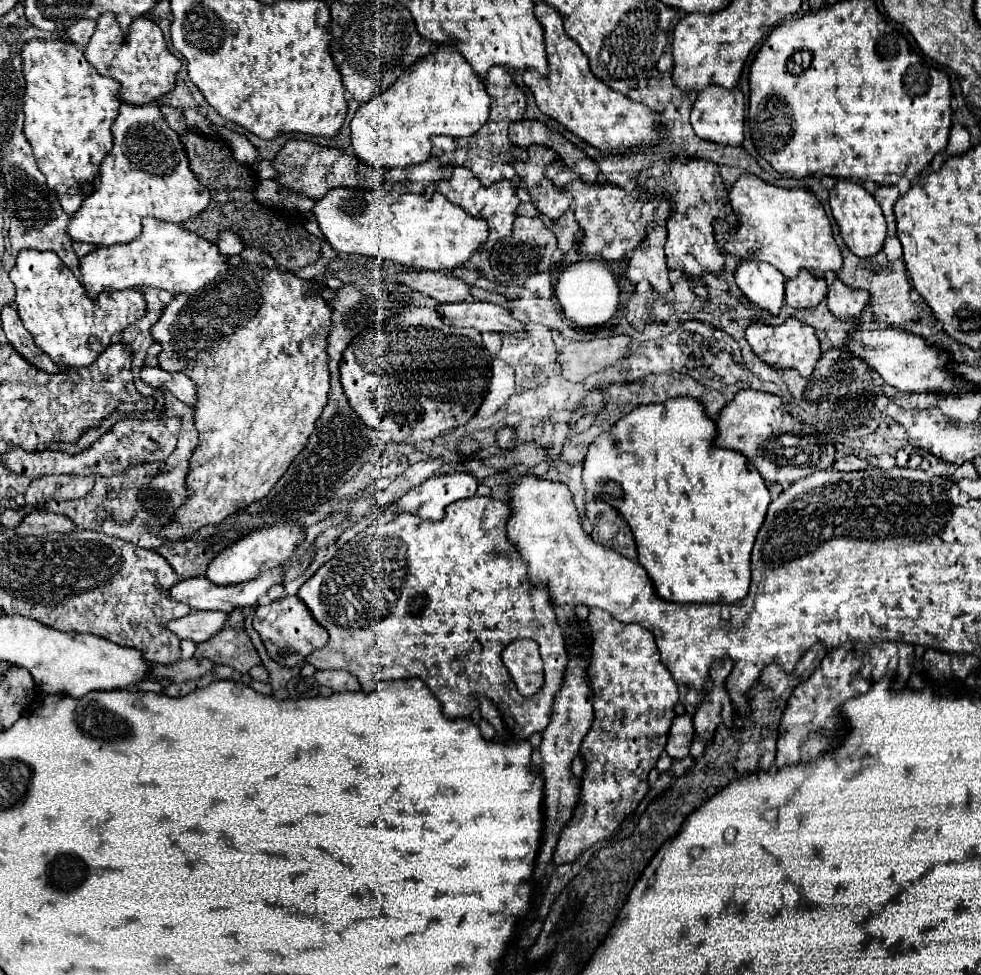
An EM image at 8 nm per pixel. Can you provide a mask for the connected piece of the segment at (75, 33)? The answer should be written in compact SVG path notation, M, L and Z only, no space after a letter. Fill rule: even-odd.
M80 19L74 27L70 27L66 33L68 37L78 43L78 45L86 45L94 33L94 27L96 27L96 21L94 19Z

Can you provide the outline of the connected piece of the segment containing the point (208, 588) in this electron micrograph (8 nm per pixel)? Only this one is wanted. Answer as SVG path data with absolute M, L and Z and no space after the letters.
M278 565L278 567L270 569L270 571L260 573L252 581L238 583L238 585L226 585L226 587L218 587L218 585L210 583L206 577L194 577L194 579L186 579L186 581L180 581L178 585L174 585L170 589L170 595L172 595L172 599L190 605L196 611L224 611L224 613L230 613L234 609L256 605L258 597L266 595L270 587L274 587L278 583L284 583L284 575L286 575L286 565Z

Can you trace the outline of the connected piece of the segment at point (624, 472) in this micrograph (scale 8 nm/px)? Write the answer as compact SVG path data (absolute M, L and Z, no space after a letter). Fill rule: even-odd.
M676 397L676 399L668 399L664 403L642 405L642 407L634 409L630 415L622 417L614 425L614 431L610 431L612 435L602 433L596 437L596 441L588 447L588 453L584 459L584 473L582 473L584 491L586 493L594 491L598 499L612 505L624 517L624 521L630 525L634 539L636 539L638 561L644 565L646 573L652 577L652 583L656 585L658 595L666 597L668 601L674 601L674 603L736 603L746 597L748 587L750 587L750 551L752 551L756 533L764 521L766 509L770 505L770 493L768 493L758 469L744 455L740 455L732 449L716 447L714 445L716 429L718 429L716 423L706 415L706 407L700 401L694 401L692 397ZM626 425L634 425L634 433L628 439L626 439Z

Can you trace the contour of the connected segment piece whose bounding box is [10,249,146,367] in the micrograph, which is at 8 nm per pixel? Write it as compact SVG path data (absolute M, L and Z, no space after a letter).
M20 251L10 279L16 287L16 309L24 327L34 335L36 345L62 367L90 367L112 337L138 321L146 309L142 293L134 289L100 293L98 299L90 299L82 283L52 251Z

